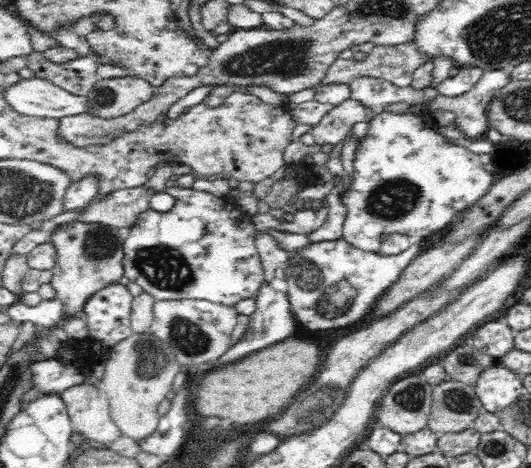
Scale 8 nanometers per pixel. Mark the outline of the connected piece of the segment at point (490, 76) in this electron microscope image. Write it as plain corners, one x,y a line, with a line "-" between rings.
507,69
485,71
470,91
455,95
454,97
440,94
430,103
428,110
446,109
452,112
455,116
454,127
462,133
462,139
483,139
487,135
490,127
488,115
489,103
493,97
496,97
499,89
502,89
509,81

